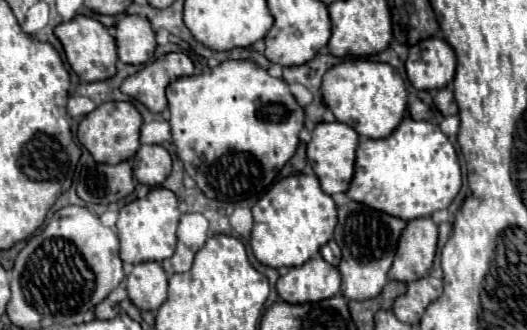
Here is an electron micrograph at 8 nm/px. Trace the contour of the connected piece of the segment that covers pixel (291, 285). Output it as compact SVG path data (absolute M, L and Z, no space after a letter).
M321 256L307 260L303 266L289 268L277 282L279 296L291 304L319 302L341 294L341 272Z

